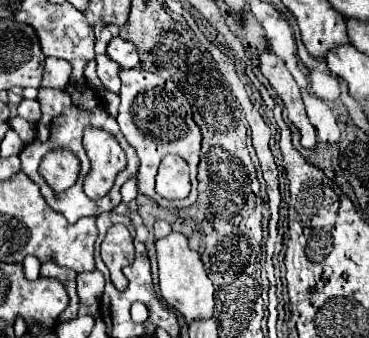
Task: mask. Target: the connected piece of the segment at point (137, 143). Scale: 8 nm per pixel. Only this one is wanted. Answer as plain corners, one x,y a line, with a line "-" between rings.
140,67
136,69
122,69
120,71
122,89
120,89
120,111
118,111
118,125
124,133
126,141
136,149
140,157
140,169
138,169
138,191
152,197
160,207
164,209
180,209
188,207
196,201
196,191
190,191
186,199
170,201
162,199
154,191
154,175
158,171
158,163
168,153
178,153
186,163
190,165
190,177
196,179
196,167
200,161
200,129
192,121
192,109
184,97
184,93
172,83
164,81
162,77
144,71

